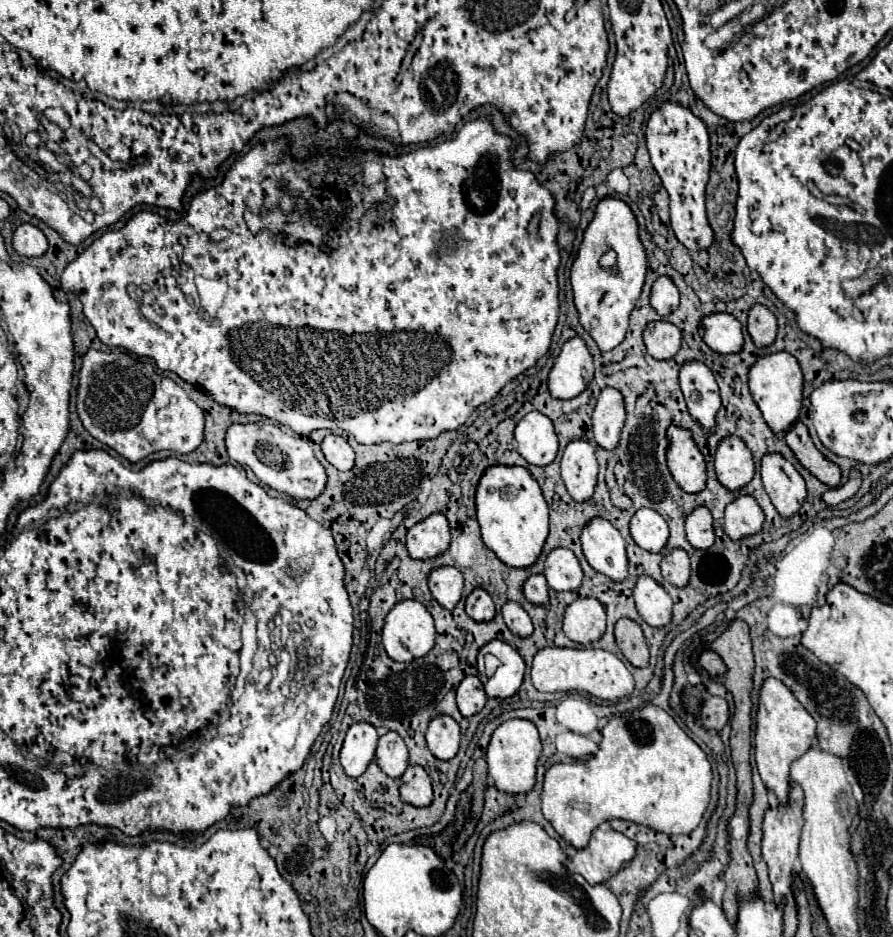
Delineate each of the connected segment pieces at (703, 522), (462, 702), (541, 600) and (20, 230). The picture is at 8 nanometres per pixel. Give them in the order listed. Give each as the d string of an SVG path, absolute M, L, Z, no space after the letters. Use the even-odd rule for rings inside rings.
M696 507L686 517L686 537L696 549L708 549L714 543L712 515L706 507Z
M468 675L456 689L456 703L464 717L472 717L486 705L486 693L478 675Z
M530 575L524 581L524 595L528 601L536 605L546 605L548 603L548 583L544 575Z
M22 223L14 231L12 247L14 247L14 251L18 255L24 255L24 257L40 257L40 255L46 253L48 241L46 241L44 233L38 227L34 227L30 223Z

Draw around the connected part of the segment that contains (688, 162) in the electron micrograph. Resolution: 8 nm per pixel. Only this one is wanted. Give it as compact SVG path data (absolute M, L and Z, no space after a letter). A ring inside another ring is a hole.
M666 101L654 109L648 119L646 147L652 165L660 175L664 189L668 191L670 224L674 235L690 251L708 249L708 245L712 245L712 227L706 219L704 191L711 172L711 151L704 121L700 121L700 117L696 117L690 109L676 105L676 101Z

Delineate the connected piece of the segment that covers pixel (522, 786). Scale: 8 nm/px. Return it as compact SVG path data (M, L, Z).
M508 719L502 725L498 725L490 737L488 751L486 751L488 775L492 777L494 785L506 793L512 795L528 793L536 781L536 761L540 753L542 753L542 745L540 745L536 725L524 719Z

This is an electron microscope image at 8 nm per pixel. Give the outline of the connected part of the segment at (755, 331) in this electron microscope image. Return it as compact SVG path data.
M754 303L748 311L748 327L746 329L756 347L766 347L766 345L774 343L776 333L778 333L776 315L768 307Z

